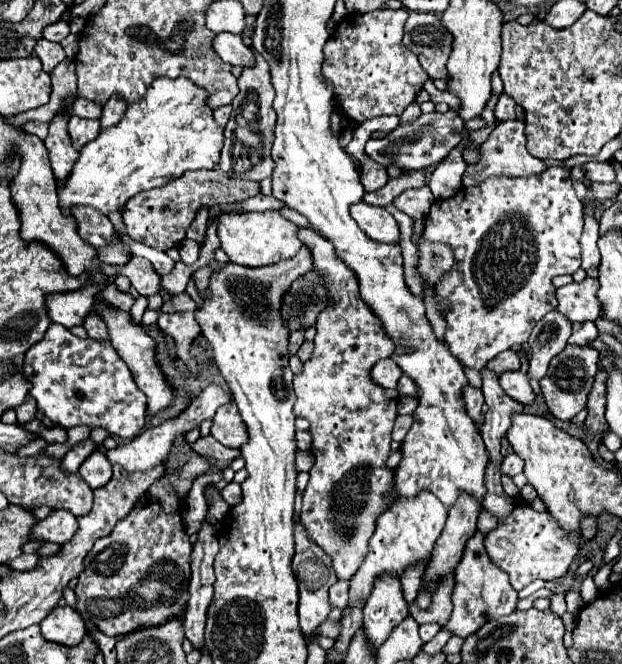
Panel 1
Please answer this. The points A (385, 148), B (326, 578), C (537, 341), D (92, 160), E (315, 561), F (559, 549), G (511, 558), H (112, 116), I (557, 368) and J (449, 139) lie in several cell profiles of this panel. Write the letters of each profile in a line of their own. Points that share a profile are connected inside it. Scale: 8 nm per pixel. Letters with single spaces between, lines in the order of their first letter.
A J
B E
C
D
F G
H
I

